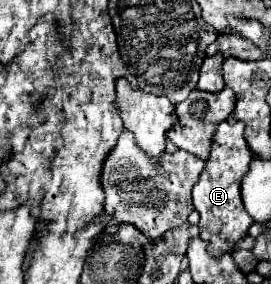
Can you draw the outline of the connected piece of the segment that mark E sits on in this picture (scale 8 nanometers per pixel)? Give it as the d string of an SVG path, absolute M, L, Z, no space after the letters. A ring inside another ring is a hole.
M226 120L218 122L206 168L202 170L196 186L192 188L194 208L200 212L200 238L204 238L212 256L220 256L220 252L230 252L234 244L246 236L246 230L254 222L240 200L240 182L250 170L250 162L252 150L244 140L244 124L228 124Z

